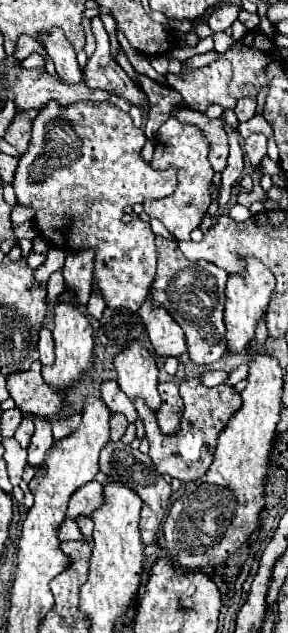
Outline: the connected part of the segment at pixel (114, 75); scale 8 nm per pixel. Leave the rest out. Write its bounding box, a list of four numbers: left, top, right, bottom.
[83,17,149,109]

